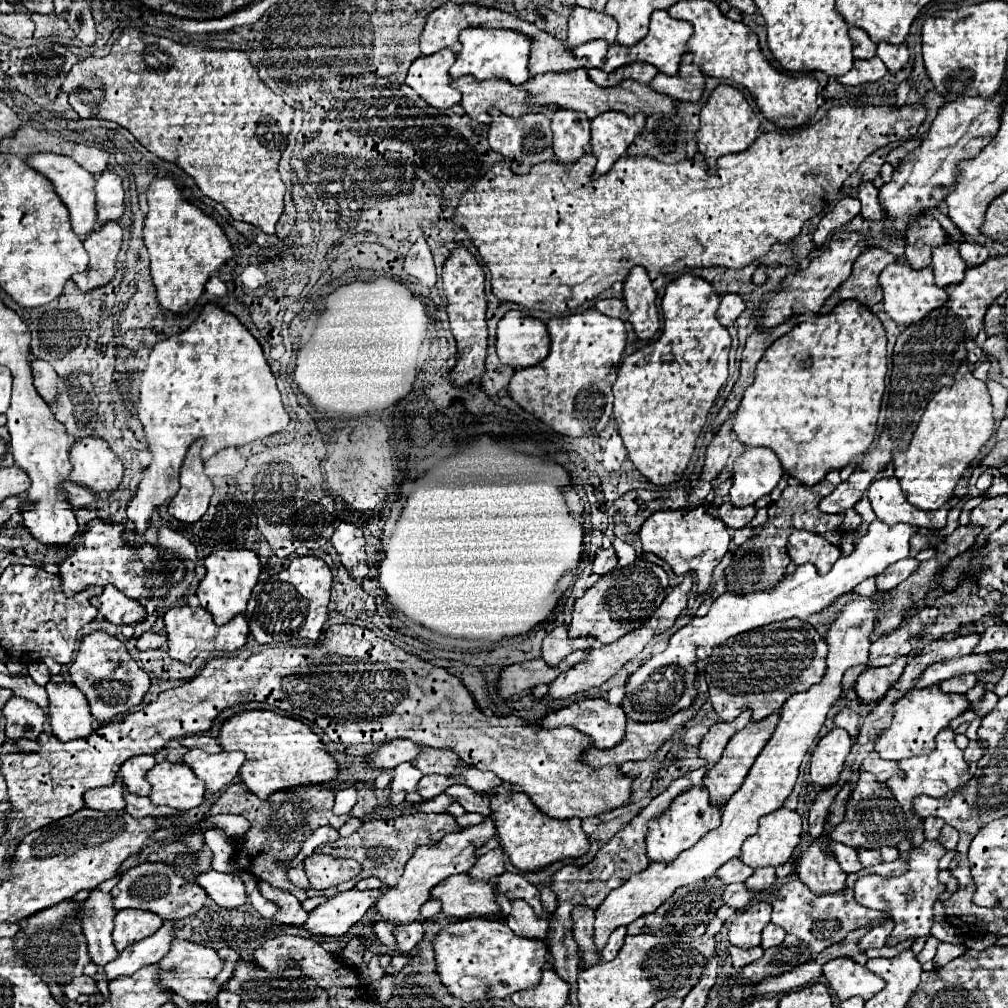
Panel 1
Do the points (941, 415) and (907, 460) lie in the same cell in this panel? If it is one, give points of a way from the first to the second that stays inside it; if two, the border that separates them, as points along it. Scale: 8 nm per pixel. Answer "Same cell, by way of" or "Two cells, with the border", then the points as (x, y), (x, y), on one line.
Same cell, by way of (913, 452)

